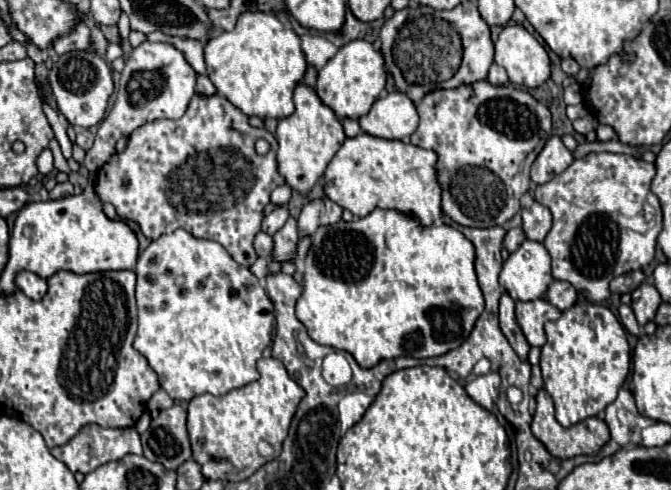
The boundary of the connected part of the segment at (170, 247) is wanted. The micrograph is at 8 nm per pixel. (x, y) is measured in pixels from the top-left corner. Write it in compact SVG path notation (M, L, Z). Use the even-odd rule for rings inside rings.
M186 230L152 240L136 264L136 300L138 300L138 334L134 348L148 360L158 374L160 388L178 402L190 402L198 394L226 394L254 382L260 374L256 362L272 340L274 306L258 278L212 240L200 240Z

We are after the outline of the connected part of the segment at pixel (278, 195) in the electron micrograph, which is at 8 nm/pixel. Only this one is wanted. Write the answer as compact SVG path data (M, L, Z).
M282 184L282 186L278 186L276 190L273 190L270 200L272 200L272 204L280 206L280 204L286 204L290 198L292 198L292 190L286 184Z

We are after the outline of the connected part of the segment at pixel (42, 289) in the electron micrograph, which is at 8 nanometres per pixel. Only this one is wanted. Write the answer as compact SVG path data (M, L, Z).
M20 272L16 276L16 284L18 288L32 300L42 300L48 292L48 282L32 272Z

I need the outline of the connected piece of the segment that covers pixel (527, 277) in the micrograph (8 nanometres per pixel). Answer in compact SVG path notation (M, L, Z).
M524 240L520 248L510 254L500 272L500 286L512 300L544 298L552 282L550 254L544 244L532 240Z

